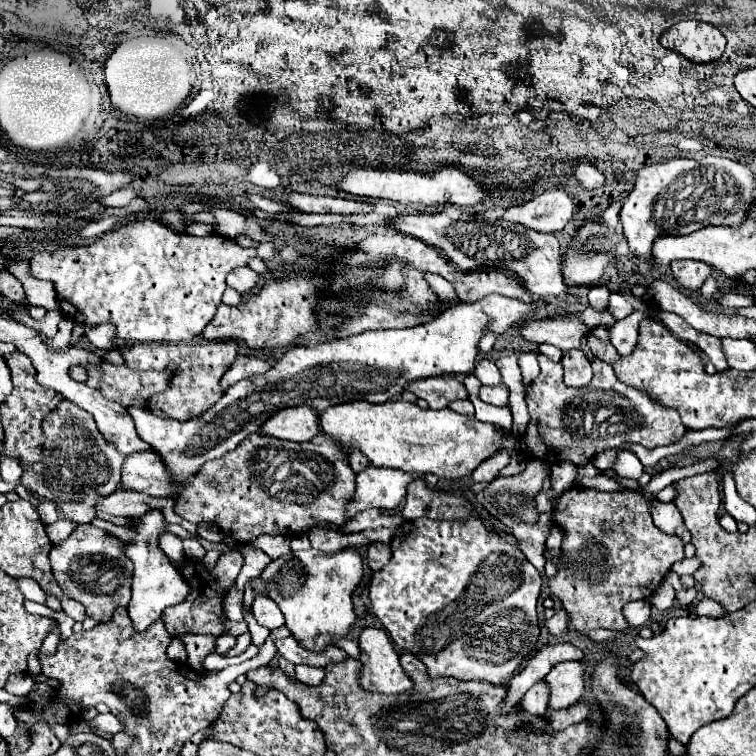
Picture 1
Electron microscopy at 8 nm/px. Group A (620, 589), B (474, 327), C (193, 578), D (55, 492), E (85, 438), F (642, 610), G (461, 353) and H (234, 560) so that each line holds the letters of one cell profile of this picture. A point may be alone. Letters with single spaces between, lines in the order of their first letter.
A
B G
C H
D E
F

